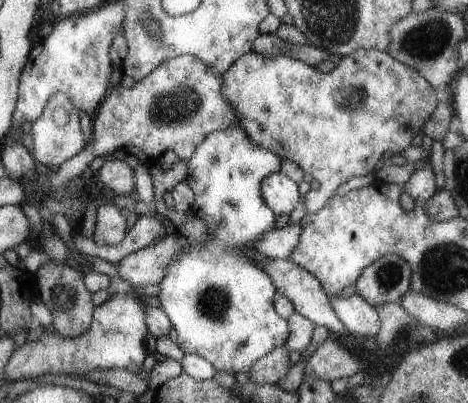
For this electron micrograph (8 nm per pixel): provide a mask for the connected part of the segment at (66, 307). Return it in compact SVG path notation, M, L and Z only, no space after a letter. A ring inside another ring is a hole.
M60 261L47 262L35 274L38 295L51 312L55 332L63 337L77 337L84 334L92 322L95 306L92 305L92 293L84 287L82 274Z

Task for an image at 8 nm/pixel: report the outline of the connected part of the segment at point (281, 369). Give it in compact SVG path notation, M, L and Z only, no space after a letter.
M282 345L259 358L248 370L250 382L257 385L277 385L278 380L294 365L290 362L288 352L285 345Z

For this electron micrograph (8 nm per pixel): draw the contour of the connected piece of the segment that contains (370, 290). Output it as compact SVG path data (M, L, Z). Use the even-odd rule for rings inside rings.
M388 254L377 258L367 266L357 278L355 294L360 295L368 304L380 307L384 303L398 303L405 292L410 290L411 268L402 257Z

